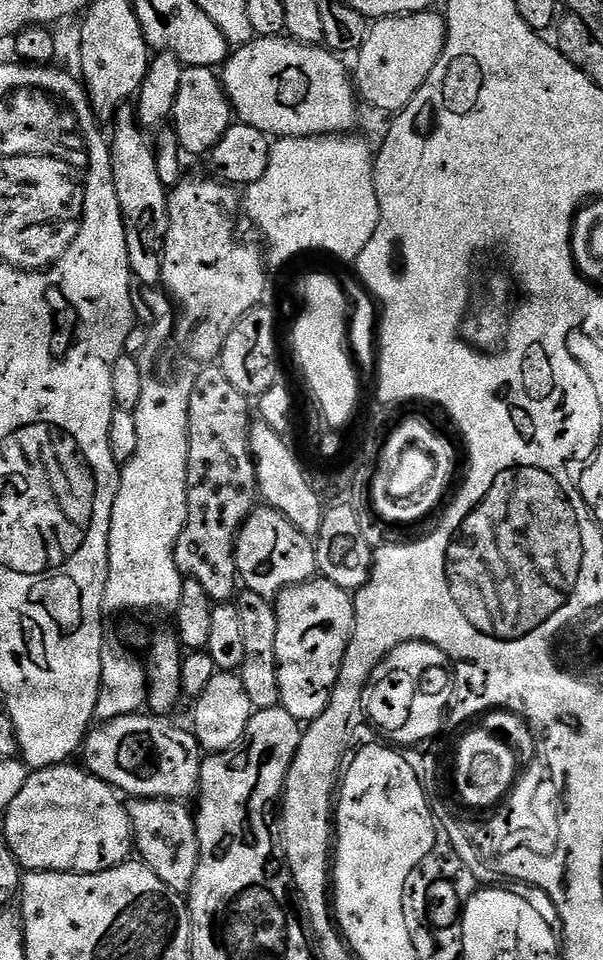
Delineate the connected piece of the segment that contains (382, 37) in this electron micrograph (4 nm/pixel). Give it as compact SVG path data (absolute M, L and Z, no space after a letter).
M439 11L411 12L405 16L386 16L369 27L368 37L355 53L354 87L359 99L380 112L400 112L422 90L430 70L438 66L438 58L448 37L448 25Z

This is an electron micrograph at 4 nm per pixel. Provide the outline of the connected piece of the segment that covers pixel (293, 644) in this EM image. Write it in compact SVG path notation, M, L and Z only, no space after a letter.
M313 578L284 589L275 597L274 607L278 618L280 707L294 714L296 720L307 722L326 710L338 682L342 660L354 634L354 596L342 586L334 586L334 582Z

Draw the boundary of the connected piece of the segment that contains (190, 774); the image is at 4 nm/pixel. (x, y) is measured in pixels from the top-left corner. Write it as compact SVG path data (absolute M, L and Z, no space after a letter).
M144 715L114 718L93 727L84 737L83 767L132 798L191 801L200 791L200 744L187 727L171 724L167 715Z

